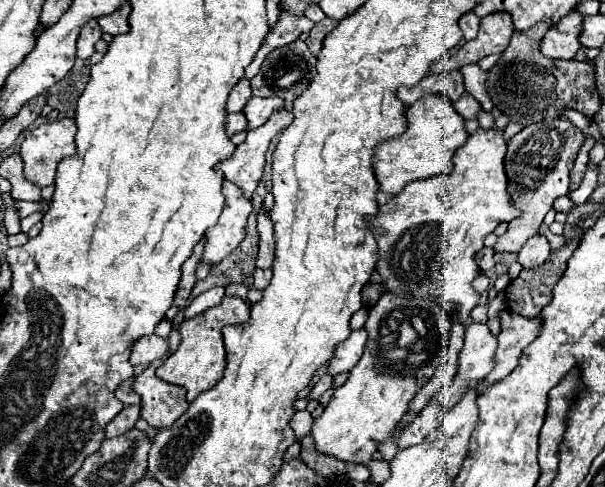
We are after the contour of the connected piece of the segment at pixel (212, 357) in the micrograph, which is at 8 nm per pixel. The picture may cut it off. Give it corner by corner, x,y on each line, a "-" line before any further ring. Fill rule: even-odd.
225,296
219,306
205,310
203,314
181,322
181,344
179,348
157,368
157,376
169,384
183,386
187,390
187,400
193,402
201,392
209,390
223,378
225,362
225,344
223,344
223,326
227,324
243,324
249,320
249,304
237,296

